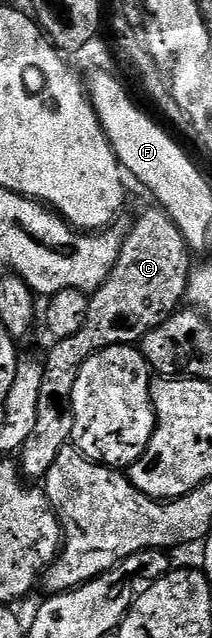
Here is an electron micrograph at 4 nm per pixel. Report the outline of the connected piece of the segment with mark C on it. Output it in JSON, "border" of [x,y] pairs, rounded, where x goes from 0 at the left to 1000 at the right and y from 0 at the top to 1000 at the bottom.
{"border":[[[759,326],[693,329],[637,348],[637,356],[590,370],[580,393],[533,426],[476,445],[467,455],[425,462],[401,508],[382,520],[274,531],[259,544],[212,560],[212,578],[193,596],[193,633],[175,636],[175,666],[156,683],[118,690],[80,712],[80,729],[113,751],[217,751],[269,708],[335,693],[344,677],[344,605],[382,574],[443,553],[524,541],[623,541],[670,538],[722,514],[778,508],[830,486],[868,478],[882,450],[901,447],[901,403],[910,393],[835,351]]]}

